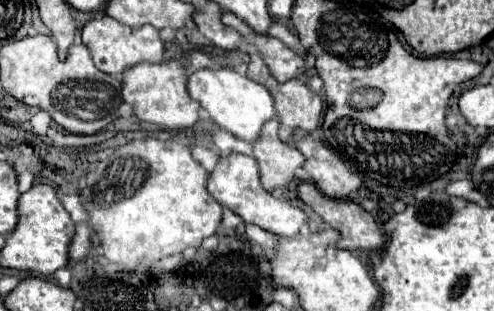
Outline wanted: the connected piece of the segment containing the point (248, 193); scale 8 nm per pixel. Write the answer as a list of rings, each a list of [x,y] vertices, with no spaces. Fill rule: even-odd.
[[[231,154],[227,158],[221,158],[215,170],[209,176],[209,194],[223,204],[225,208],[239,214],[247,224],[255,224],[267,232],[273,232],[277,236],[295,238],[299,236],[301,226],[307,224],[307,214],[295,206],[291,206],[287,200],[277,200],[271,192],[267,192],[259,182],[259,166],[255,158],[243,156],[243,154]]]

